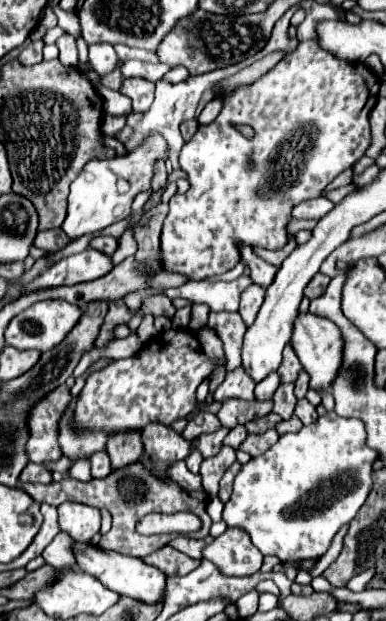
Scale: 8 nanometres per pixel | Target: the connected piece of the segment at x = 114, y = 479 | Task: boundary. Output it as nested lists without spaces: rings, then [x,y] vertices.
[[[142,461],[130,463],[122,469],[114,469],[110,471],[108,477],[104,479],[90,479],[90,481],[78,481],[72,477],[64,477],[58,483],[24,483],[18,485],[22,487],[26,493],[30,493],[30,497],[38,503],[50,503],[50,505],[60,505],[64,501],[76,501],[76,503],[84,503],[84,505],[92,505],[98,509],[108,509],[112,515],[112,529],[102,535],[98,547],[104,551],[116,551],[122,555],[132,555],[132,557],[142,557],[148,555],[150,551],[156,551],[158,547],[170,543],[172,539],[176,539],[176,533],[168,533],[168,535],[138,535],[136,533],[136,523],[140,517],[144,517],[146,513],[158,511],[158,513],[176,513],[176,511],[190,511],[194,515],[198,515],[202,519],[202,527],[196,533],[190,533],[192,539],[206,539],[210,533],[210,525],[212,519],[206,513],[206,491],[198,489],[198,491],[188,491],[184,487],[180,487],[174,479],[160,479],[156,477]]]

